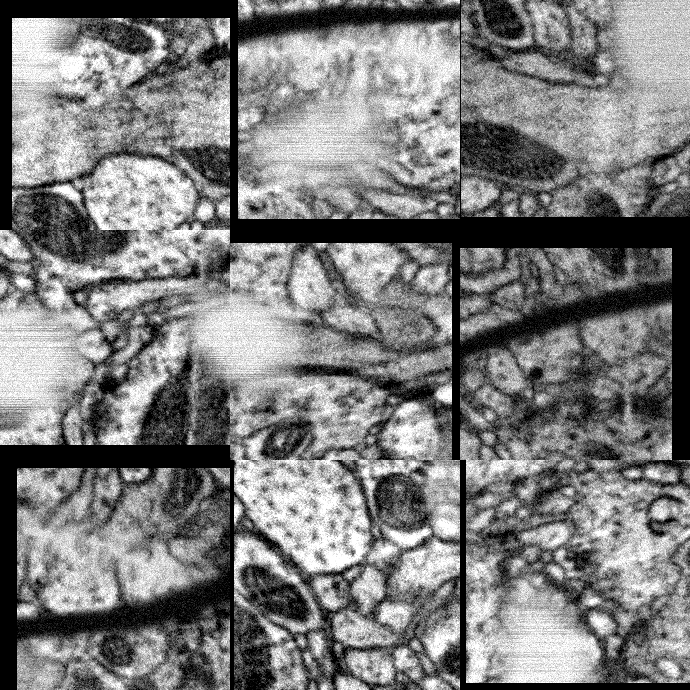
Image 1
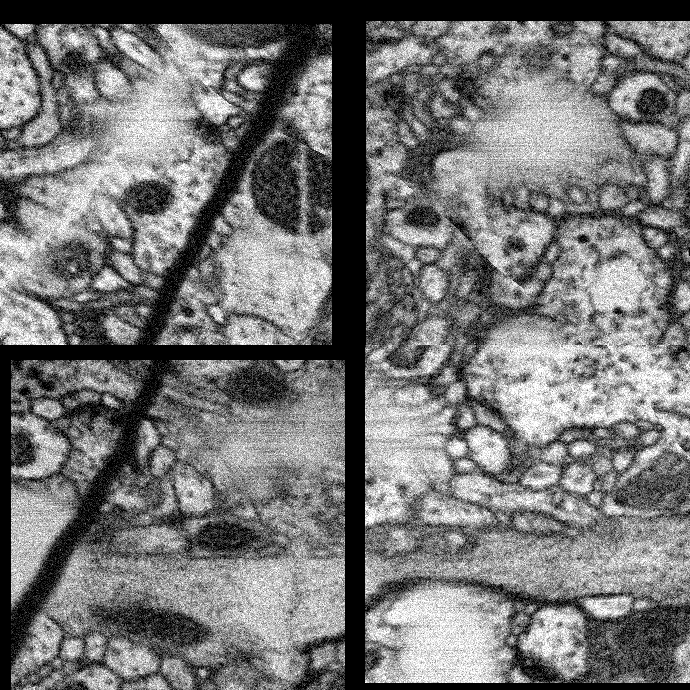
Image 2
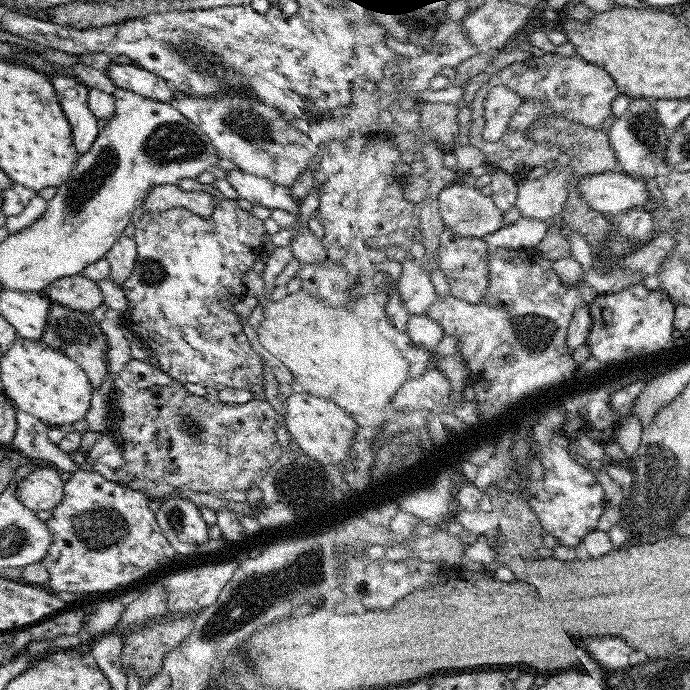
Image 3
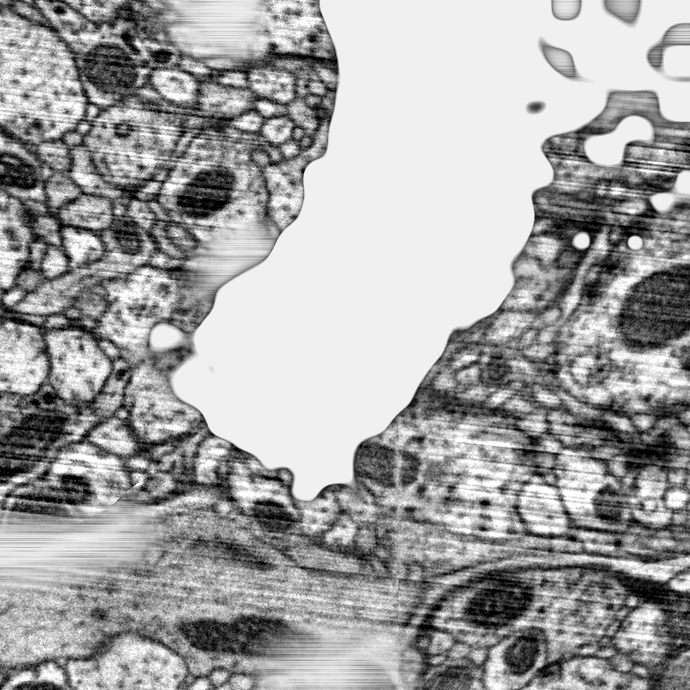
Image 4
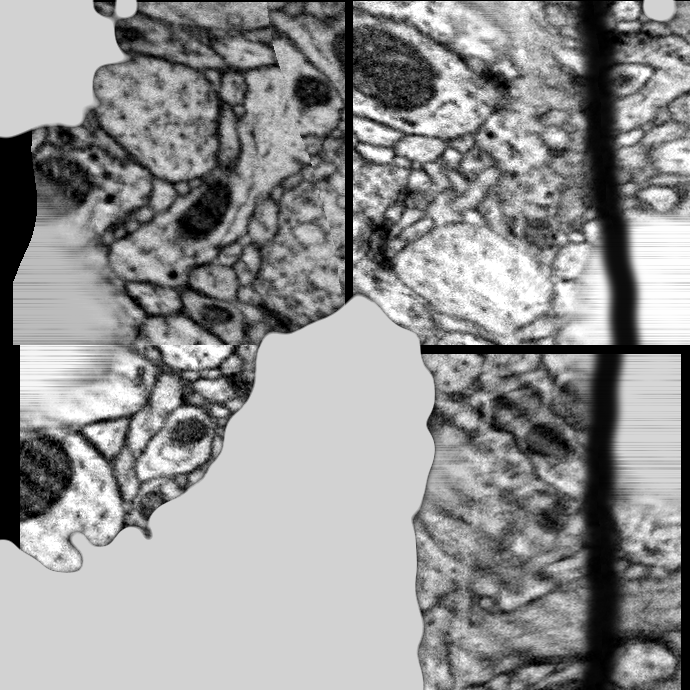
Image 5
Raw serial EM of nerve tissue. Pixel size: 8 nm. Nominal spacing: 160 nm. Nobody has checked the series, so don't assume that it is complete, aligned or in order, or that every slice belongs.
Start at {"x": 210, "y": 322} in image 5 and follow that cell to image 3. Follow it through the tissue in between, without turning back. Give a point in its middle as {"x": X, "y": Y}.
{"x": 75, "y": 334}

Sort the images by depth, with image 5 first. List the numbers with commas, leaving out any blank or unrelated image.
5, 3, 2, 1, 4

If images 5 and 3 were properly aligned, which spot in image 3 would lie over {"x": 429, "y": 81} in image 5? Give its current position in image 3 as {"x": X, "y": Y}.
{"x": 285, "y": 129}

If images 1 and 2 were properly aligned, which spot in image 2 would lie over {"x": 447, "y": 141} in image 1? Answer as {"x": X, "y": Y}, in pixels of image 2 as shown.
{"x": 576, "y": 379}

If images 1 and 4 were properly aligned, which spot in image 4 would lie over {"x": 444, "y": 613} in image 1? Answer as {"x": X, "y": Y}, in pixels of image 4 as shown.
{"x": 161, "y": 161}

